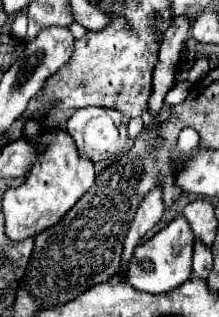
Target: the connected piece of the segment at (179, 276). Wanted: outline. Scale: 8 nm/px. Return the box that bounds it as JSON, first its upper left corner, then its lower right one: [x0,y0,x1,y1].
[124,215,194,295]

